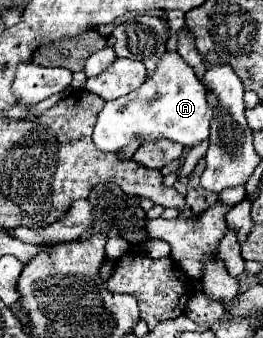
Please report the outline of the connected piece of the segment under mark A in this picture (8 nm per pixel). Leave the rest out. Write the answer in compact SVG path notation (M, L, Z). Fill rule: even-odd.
M166 48L154 74L148 76L138 90L106 102L98 114L92 138L102 152L120 150L136 136L140 142L150 138L168 138L186 148L194 148L208 138L210 120L212 108L206 104L206 88L200 84L188 62L176 50Z

